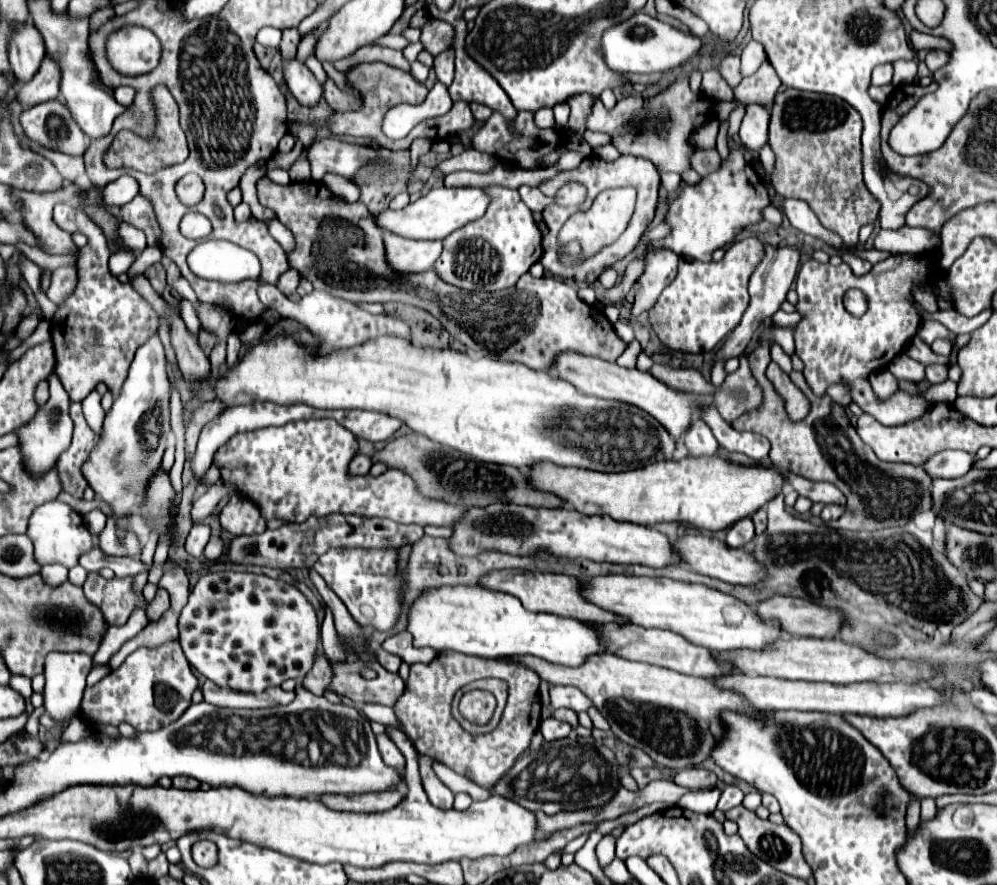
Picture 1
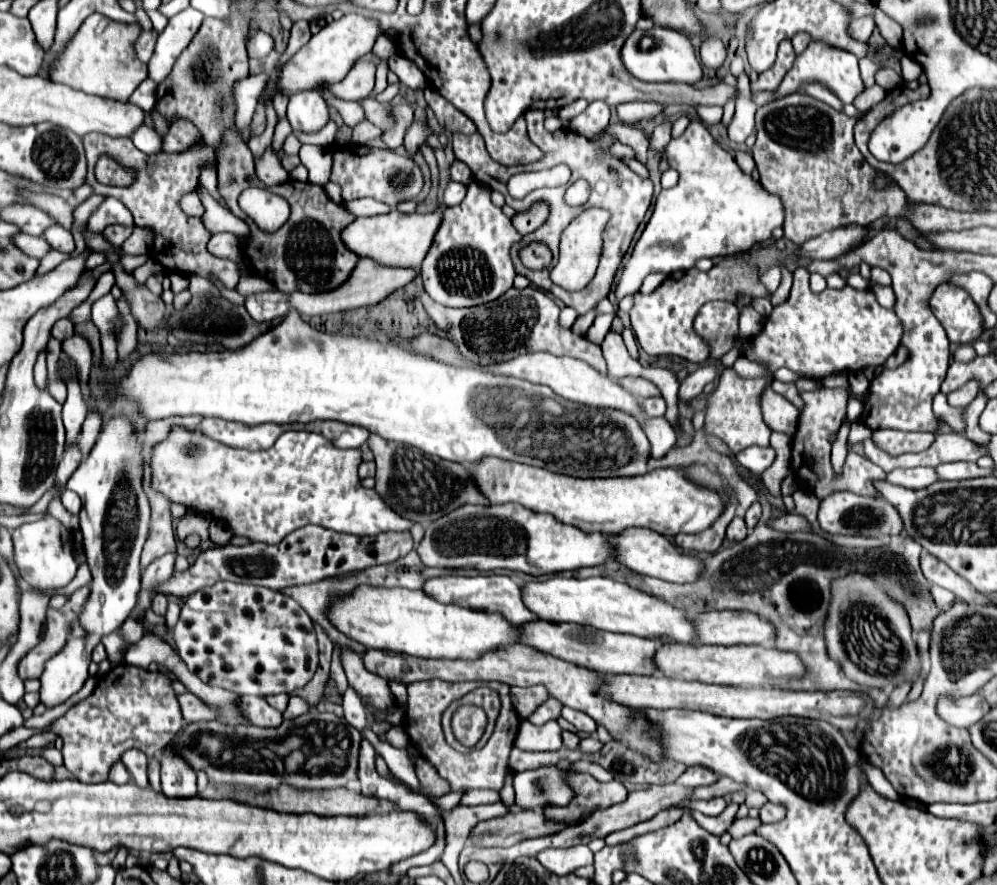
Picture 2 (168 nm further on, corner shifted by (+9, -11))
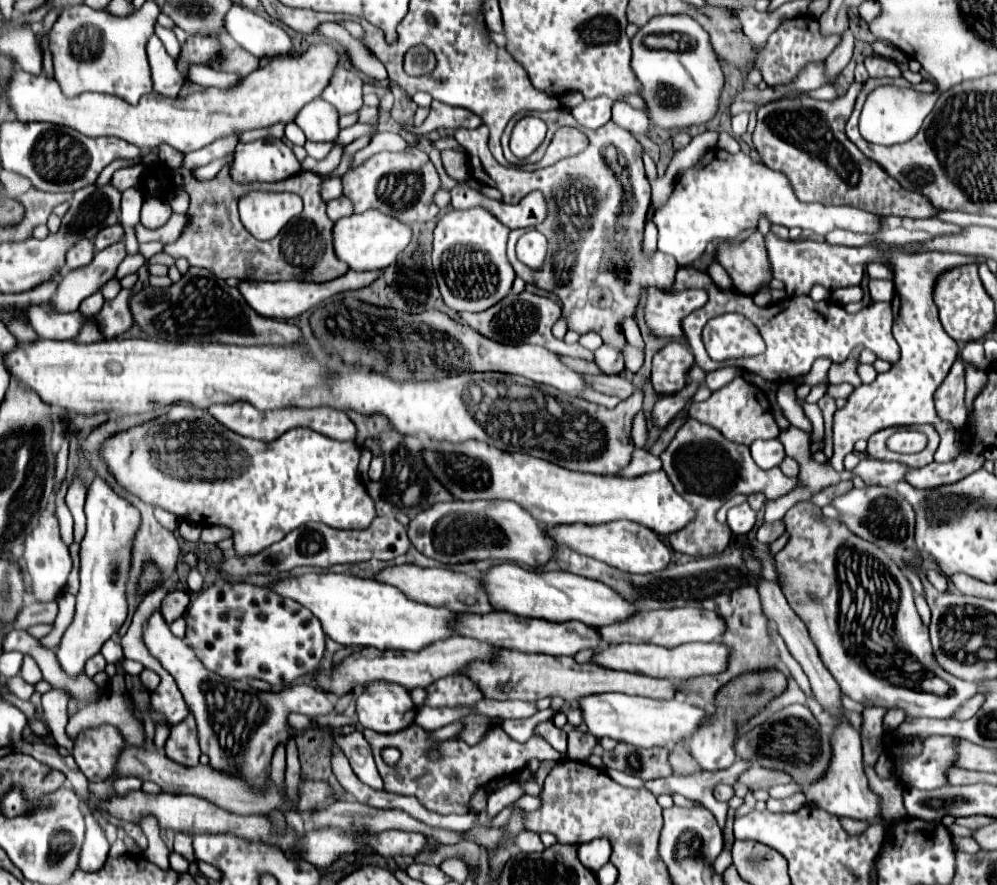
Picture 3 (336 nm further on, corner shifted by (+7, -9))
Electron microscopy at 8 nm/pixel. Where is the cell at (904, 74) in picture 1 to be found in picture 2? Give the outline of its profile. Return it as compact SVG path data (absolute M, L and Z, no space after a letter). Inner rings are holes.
M904 55L900 59L901 63L901 77L904 82L910 82L912 80L917 80L921 73L923 72L921 65L915 61L912 57L907 57Z

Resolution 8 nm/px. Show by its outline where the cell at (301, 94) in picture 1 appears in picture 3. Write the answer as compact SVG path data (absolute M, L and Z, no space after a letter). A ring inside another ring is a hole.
M313 99L307 103L295 117L295 123L301 127L307 139L315 141L333 141L339 133L337 127L337 109L323 99Z

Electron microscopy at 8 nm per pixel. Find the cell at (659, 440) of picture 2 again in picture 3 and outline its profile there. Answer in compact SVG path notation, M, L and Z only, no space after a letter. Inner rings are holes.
M639 411L633 419L633 441L637 449L643 449L649 439L649 427L647 427L647 417L643 411Z

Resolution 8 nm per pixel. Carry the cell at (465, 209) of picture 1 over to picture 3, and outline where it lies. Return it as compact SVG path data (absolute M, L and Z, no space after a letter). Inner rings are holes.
M369 209L361 215L343 217L335 223L333 229L333 245L337 257L341 257L341 261L345 261L351 269L357 271L389 267L393 261L397 261L397 255L403 253L403 249L407 249L411 239L413 239L413 229L409 225L401 223L395 217L383 215L377 209Z

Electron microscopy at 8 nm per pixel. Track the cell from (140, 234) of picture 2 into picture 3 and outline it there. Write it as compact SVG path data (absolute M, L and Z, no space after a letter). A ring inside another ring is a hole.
M167 199L161 201L145 201L143 209L141 209L141 223L147 229L157 229L161 225L167 223L167 219L171 217L171 207L167 203Z

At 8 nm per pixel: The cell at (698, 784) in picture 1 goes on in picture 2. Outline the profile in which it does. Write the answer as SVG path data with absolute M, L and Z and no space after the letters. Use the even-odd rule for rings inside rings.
M687 767L687 771L677 779L677 783L685 787L701 787L701 785L711 785L717 779L719 777L715 775L715 771L707 771L705 767Z

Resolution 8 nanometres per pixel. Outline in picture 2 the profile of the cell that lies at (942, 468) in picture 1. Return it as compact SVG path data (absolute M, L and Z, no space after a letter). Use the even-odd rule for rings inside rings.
M915 467L915 469L895 469L887 473L887 481L907 489L923 489L937 481L933 467Z

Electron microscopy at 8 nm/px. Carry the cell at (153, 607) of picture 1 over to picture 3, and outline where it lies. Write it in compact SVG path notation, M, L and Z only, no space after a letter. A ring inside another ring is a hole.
M171 591L165 595L161 603L161 615L167 623L173 623L177 617L183 617L185 609L189 605L189 595L185 591Z

